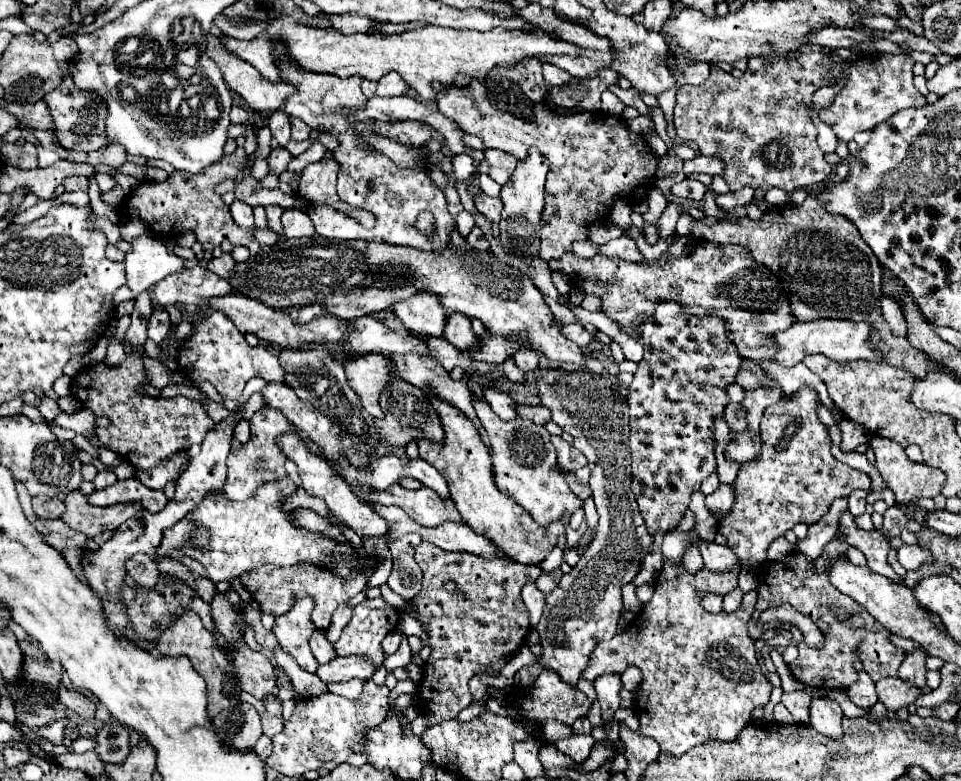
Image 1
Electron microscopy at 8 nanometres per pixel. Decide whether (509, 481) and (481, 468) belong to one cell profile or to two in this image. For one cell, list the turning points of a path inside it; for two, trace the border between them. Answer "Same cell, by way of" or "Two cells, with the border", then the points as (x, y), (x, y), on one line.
Two cells, with the border (489, 446), (495, 486), (506, 497), (512, 498), (516, 505), (521, 505), (527, 510), (533, 517), (533, 520), (541, 526)

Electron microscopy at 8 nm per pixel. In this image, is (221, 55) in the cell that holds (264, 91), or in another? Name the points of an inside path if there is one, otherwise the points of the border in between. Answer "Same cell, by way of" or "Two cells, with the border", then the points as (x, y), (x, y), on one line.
Same cell, by way of (241, 70)

